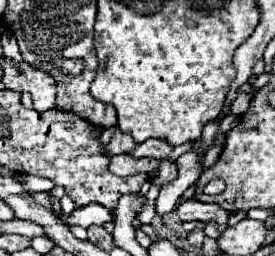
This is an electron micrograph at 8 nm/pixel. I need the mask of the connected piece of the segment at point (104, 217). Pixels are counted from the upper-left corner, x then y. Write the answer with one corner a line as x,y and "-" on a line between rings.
52,199
54,203
54,213
64,219
68,225
80,225
80,227
90,227
90,225
104,225
106,221
114,221
114,213
106,209
104,205
88,205
82,209
76,209
72,215
62,215
60,211
60,201

